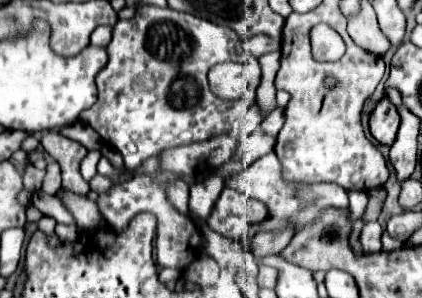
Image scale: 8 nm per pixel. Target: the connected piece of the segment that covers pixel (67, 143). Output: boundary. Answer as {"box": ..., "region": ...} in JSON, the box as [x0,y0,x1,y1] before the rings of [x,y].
{"box":[40,131,90,195],"region":[[[58,131],[42,133],[40,143],[62,167],[62,187],[76,195],[88,195],[90,185],[80,175],[80,163],[88,153],[86,147],[62,137]]]}

